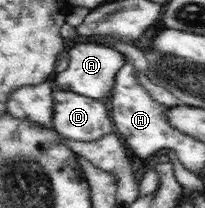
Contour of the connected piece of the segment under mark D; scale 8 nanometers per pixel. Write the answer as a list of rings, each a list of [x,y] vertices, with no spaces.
[[[55,87],[54,130],[71,140],[96,141],[115,130],[107,106],[89,96]]]

